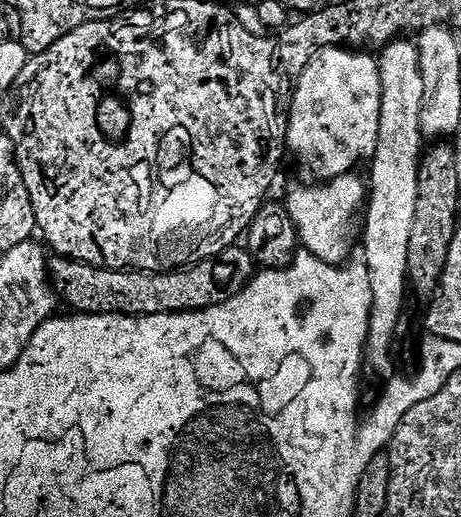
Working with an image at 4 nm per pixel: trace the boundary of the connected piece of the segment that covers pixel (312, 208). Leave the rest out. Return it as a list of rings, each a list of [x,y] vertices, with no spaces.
[[[351,173],[339,181],[330,181],[325,185],[316,185],[320,187],[298,187],[291,193],[287,199],[284,199],[284,206],[290,212],[292,221],[298,230],[298,237],[301,246],[309,254],[315,255],[320,261],[342,265],[347,262],[346,259],[354,251],[354,246],[358,243],[358,238],[363,238],[364,227],[362,231],[362,206],[368,199],[368,187],[362,184],[362,179],[358,173]]]

